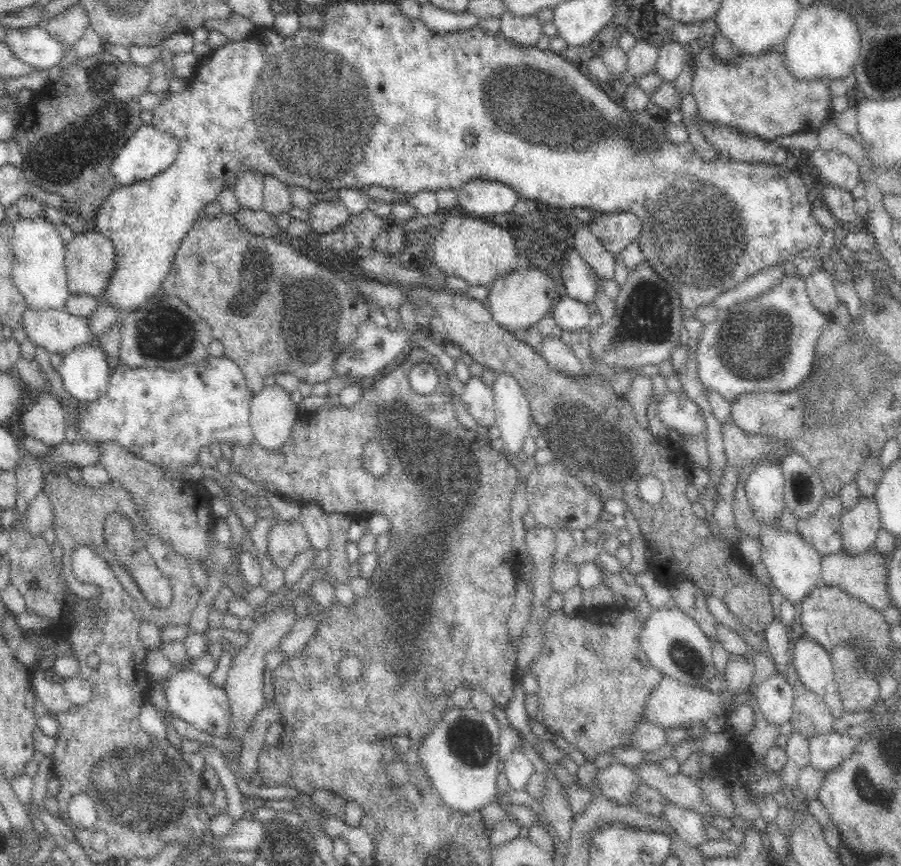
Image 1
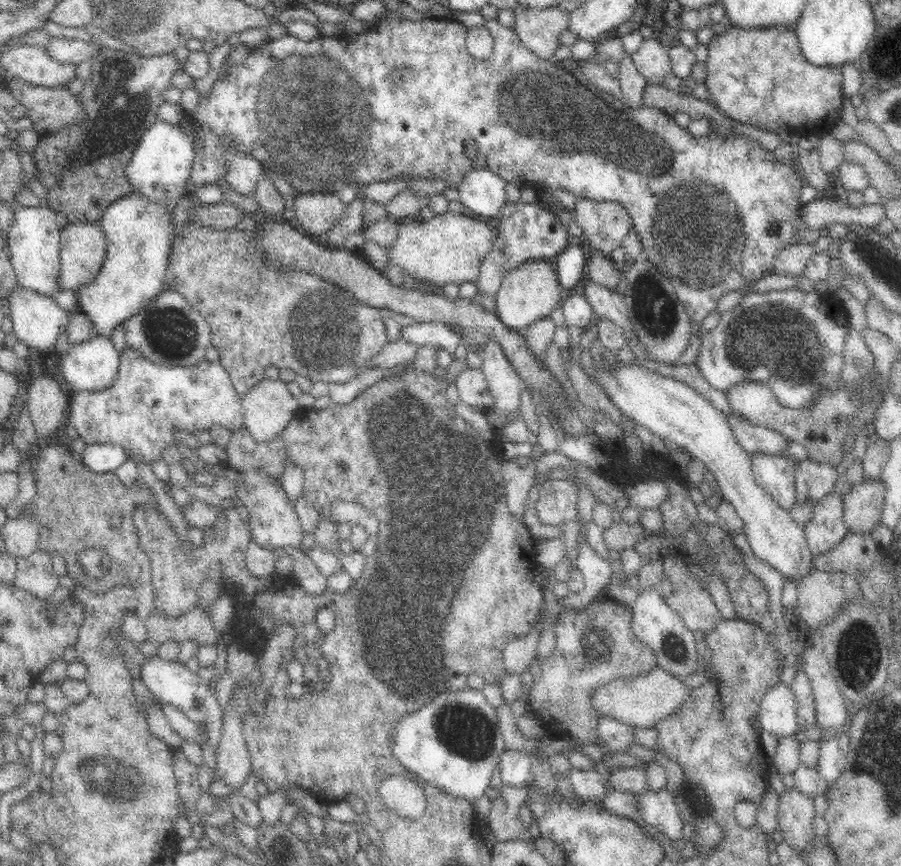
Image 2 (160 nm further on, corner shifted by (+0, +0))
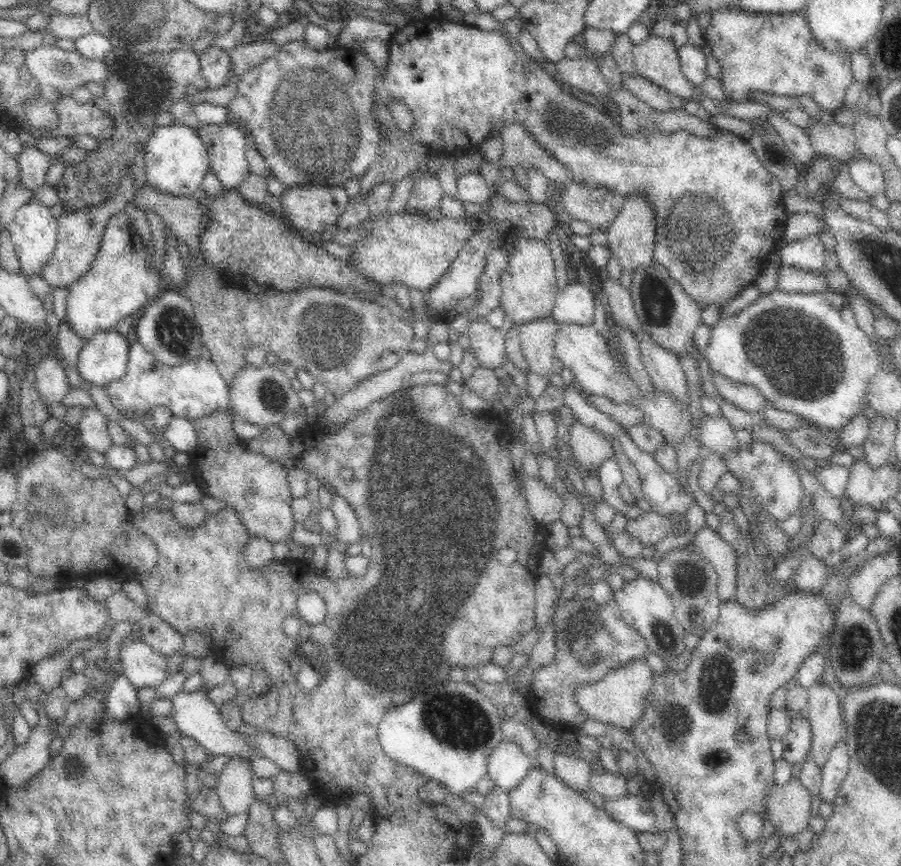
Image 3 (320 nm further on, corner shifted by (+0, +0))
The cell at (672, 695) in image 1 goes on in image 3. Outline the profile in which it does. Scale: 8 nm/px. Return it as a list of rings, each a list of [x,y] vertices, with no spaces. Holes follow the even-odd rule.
[[[632,658],[626,664],[620,664],[619,667],[612,669],[604,678],[580,684],[574,690],[572,700],[580,707],[585,718],[626,729],[640,718],[642,698],[648,696],[650,690],[652,690],[652,669],[645,660]]]

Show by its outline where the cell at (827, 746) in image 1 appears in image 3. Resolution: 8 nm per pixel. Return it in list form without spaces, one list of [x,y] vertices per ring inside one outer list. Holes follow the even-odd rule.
[[[844,740],[832,750],[826,768],[821,770],[821,795],[819,798],[833,804],[838,790],[842,786],[849,771],[849,753]]]

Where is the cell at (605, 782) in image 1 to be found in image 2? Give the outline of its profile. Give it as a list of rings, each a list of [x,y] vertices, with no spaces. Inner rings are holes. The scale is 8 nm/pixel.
[[[572,767],[567,774],[575,796],[584,800],[592,800],[596,803],[600,803],[600,800],[602,800],[611,788],[608,780],[605,782],[605,784],[608,785],[606,785],[604,789],[602,775],[594,769],[584,771]]]

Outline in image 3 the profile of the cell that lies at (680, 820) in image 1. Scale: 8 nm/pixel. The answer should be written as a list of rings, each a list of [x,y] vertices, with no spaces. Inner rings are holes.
[[[630,794],[619,799],[604,801],[603,805],[608,816],[625,824],[636,834],[650,833],[654,829],[654,812],[650,805],[650,797],[646,795]]]

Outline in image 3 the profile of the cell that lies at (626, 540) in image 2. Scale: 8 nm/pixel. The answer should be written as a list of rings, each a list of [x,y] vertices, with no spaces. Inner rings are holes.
[[[649,511],[642,518],[628,522],[624,530],[638,538],[644,547],[655,546],[667,537],[681,537],[689,532],[687,511],[676,515],[664,515]]]

